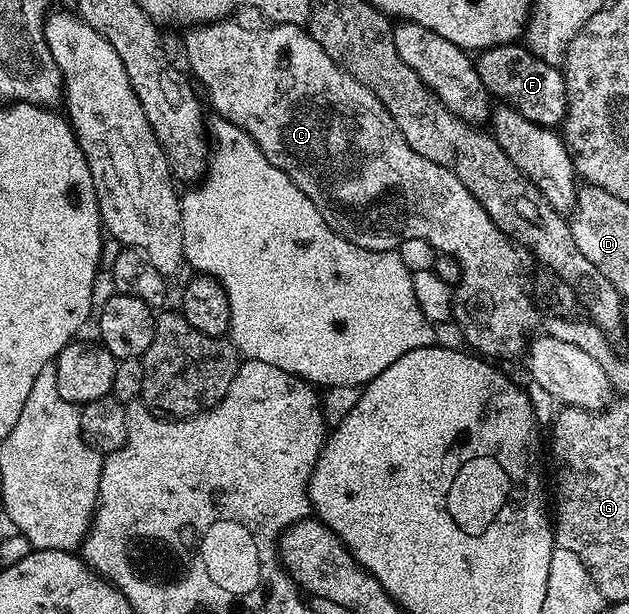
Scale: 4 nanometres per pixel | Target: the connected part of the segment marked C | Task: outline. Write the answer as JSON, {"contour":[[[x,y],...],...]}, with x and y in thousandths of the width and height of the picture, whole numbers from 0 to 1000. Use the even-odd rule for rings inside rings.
{"contour":[[[369,34],[320,37],[294,49],[299,52],[293,57],[293,90],[299,94],[300,109],[297,114],[313,137],[318,134],[324,140],[323,153],[328,161],[328,153],[331,153],[331,161],[337,166],[339,178],[343,179],[342,186],[348,192],[378,204],[391,217],[397,217],[397,223],[410,236],[410,243],[417,243],[420,264],[448,275],[448,282],[455,282],[455,288],[461,288],[461,295],[467,301],[474,301],[474,308],[480,308],[480,314],[486,314],[493,321],[493,327],[499,327],[499,334],[506,340],[506,347],[512,347],[518,366],[525,366],[528,376],[536,376],[539,383],[547,384],[563,399],[590,409],[620,409],[625,407],[626,399],[634,399],[652,386],[665,386],[685,399],[695,412],[719,415],[733,438],[731,459],[722,467],[719,520],[738,537],[738,552],[746,559],[742,564],[755,577],[774,581],[782,588],[814,585],[819,578],[831,580],[843,557],[843,547],[854,537],[851,533],[855,500],[849,487],[839,482],[839,440],[844,438],[847,428],[841,410],[789,371],[785,360],[773,347],[773,340],[766,340],[762,327],[744,316],[741,301],[734,301],[734,295],[728,295],[728,288],[722,288],[722,282],[715,275],[709,275],[703,269],[658,249],[658,243],[652,243],[645,223],[639,223],[633,204],[626,204],[626,191],[620,191],[620,184],[614,184],[614,171],[607,171],[607,164],[601,164],[601,158],[588,145],[582,145],[582,138],[576,138],[561,122],[552,122],[542,112],[541,104],[521,91],[518,80],[512,80],[512,73],[506,73],[506,67],[499,67],[499,60],[488,47],[467,37],[420,41],[426,44],[386,44],[382,37],[362,36]]]}

